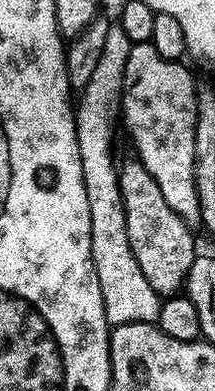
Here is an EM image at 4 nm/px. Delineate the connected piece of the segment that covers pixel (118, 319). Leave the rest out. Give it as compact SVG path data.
M119 27L110 28L99 63L95 63L95 72L80 94L81 105L79 101L75 109L83 187L87 187L87 203L91 207L91 255L95 275L99 275L99 291L103 291L103 311L113 327L127 323L154 324L163 300L151 283L147 283L139 263L135 263L135 251L131 251L131 243L127 243L127 215L119 187L119 161L113 158L113 117L115 121L129 46L127 35L123 35Z

